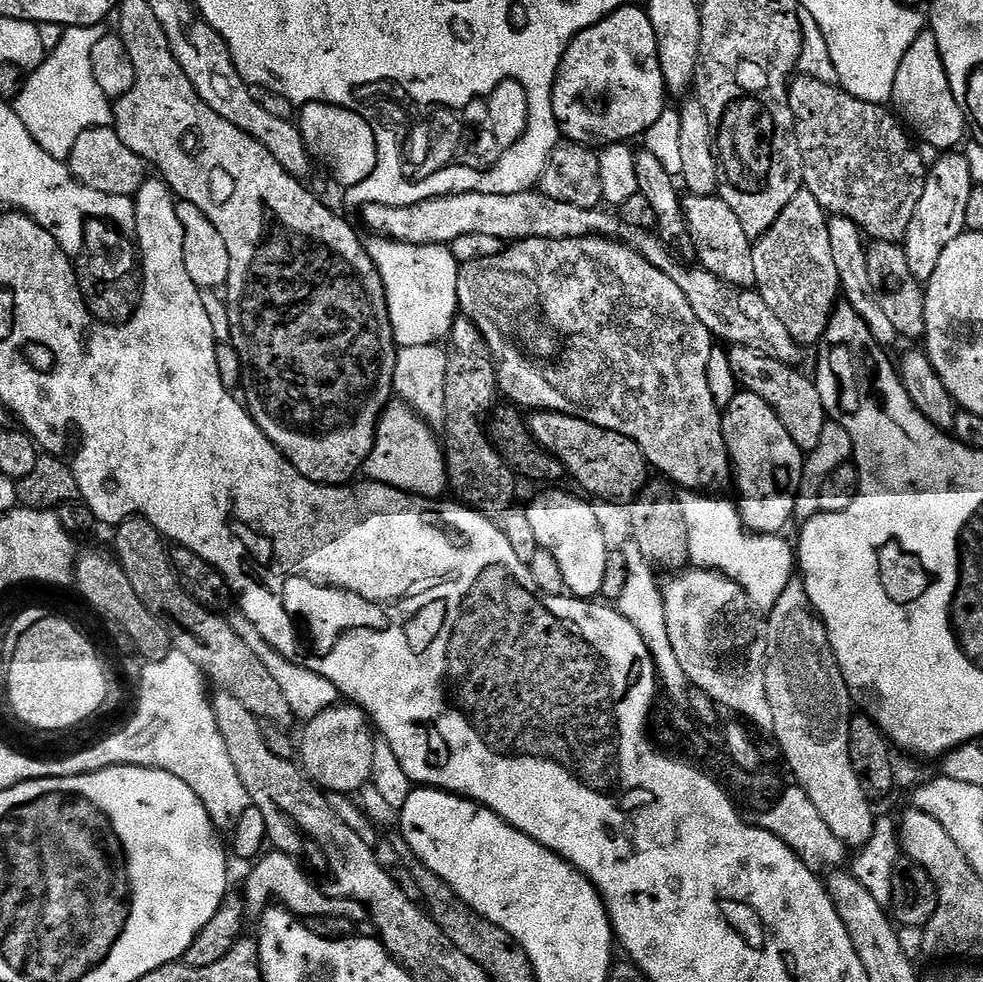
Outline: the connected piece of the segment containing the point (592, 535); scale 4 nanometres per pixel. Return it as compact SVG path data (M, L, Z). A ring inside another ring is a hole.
M562 490L541 492L539 491L525 507L538 547L546 549L556 558L566 590L573 597L581 599L597 597L602 579L605 577L609 550L595 507L587 499L584 501Z

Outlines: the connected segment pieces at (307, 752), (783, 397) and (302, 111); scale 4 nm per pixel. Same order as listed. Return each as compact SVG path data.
M340 702L335 708L322 710L322 714L307 721L303 727L304 737L298 740L298 760L304 775L317 788L325 793L356 794L371 781L377 737L364 709L351 702Z
M733 345L727 353L737 383L745 391L756 394L771 406L787 434L794 439L794 444L803 452L816 448L822 428L828 419L815 381L809 375L807 377L802 374L801 369L795 365L779 362L778 359L762 355L749 347Z
M308 103L299 109L298 127L308 155L324 164L340 185L355 188L364 184L377 168L377 139L368 120L357 112L328 103Z

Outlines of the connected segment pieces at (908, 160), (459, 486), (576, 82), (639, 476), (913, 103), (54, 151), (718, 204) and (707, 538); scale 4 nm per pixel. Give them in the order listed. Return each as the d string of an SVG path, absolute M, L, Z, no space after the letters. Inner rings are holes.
M803 74L797 75L789 83L788 101L790 102L790 110L794 114L794 122L796 123L798 150L802 150L804 188L810 194L814 194L814 198L818 198L818 206L822 206L825 213L839 214L850 218L862 229L863 235L872 240L881 240L882 242L890 242L891 244L903 241L906 230L910 226L910 218L914 218L914 206L918 206L918 198L922 198L924 179L928 177L926 163L924 164L923 158L920 157L919 150L912 145L912 142L914 143L913 137L906 131L905 125L885 105L862 102L858 98L851 96L849 92L845 92L843 88L836 84L818 82L818 78L810 78Z
M457 315L446 341L446 390L442 447L448 465L448 487L459 503L495 518L500 511L513 507L517 477L507 460L497 452L488 438L480 412L493 411L497 403L496 364L486 338L467 316ZM493 403L493 404L492 404Z
M633 6L630 8L619 8L616 12L611 12L606 18L602 18L594 26L590 26L586 30L582 30L570 42L570 46L564 52L564 56L560 59L560 68L556 71L556 81L552 87L552 109L554 110L554 118L560 123L561 133L569 141L577 144L595 145L595 140L601 140L601 145L619 144L621 142L632 142L635 136L643 137L648 128L654 126L658 118L666 109L664 103L666 97L666 89L664 86L664 75L662 74L662 66L659 60L659 42L655 38L654 26L648 17L647 11L643 7Z
M547 410L533 411L526 423L536 443L560 461L565 473L573 476L589 492L589 497L597 496L597 501L631 502L649 479L650 465L642 450L633 440L614 430L594 426L577 416Z
M930 28L921 31L918 38L911 43L909 50L906 50L894 80L891 103L897 117L913 132L913 135L936 148L935 151L953 151L960 146L958 144L964 136L967 137L965 114L958 106L953 91L950 90L937 38Z
M92 24L88 28L65 27L60 41L47 53L40 67L25 79L24 89L14 101L14 107L28 135L42 146L46 154L67 161L68 156L86 130L96 127L113 127L113 101L98 86L94 78L92 51L106 34L104 24Z
M685 195L682 200L688 233L699 267L719 277L729 287L746 290L755 285L752 241L742 229L741 219L719 195Z
M684 490L679 493L682 514L686 514L686 530L688 531L688 558L695 567L707 568L710 572L720 572L728 580L732 580L748 595L757 613L767 614L778 602L782 590L794 578L794 569L798 561L793 545L787 544L783 535L762 536L759 532L750 532L740 517L740 509L728 500L719 500L716 494L701 494L696 490Z

